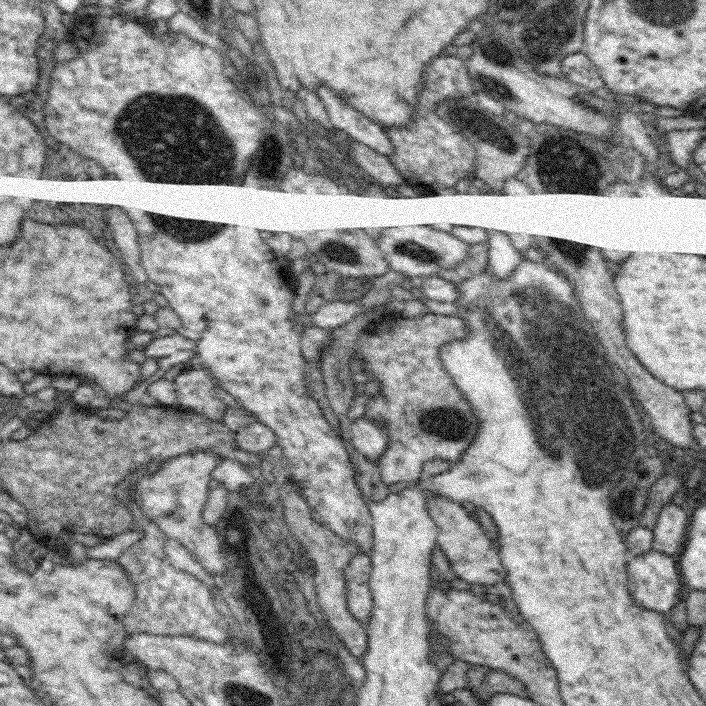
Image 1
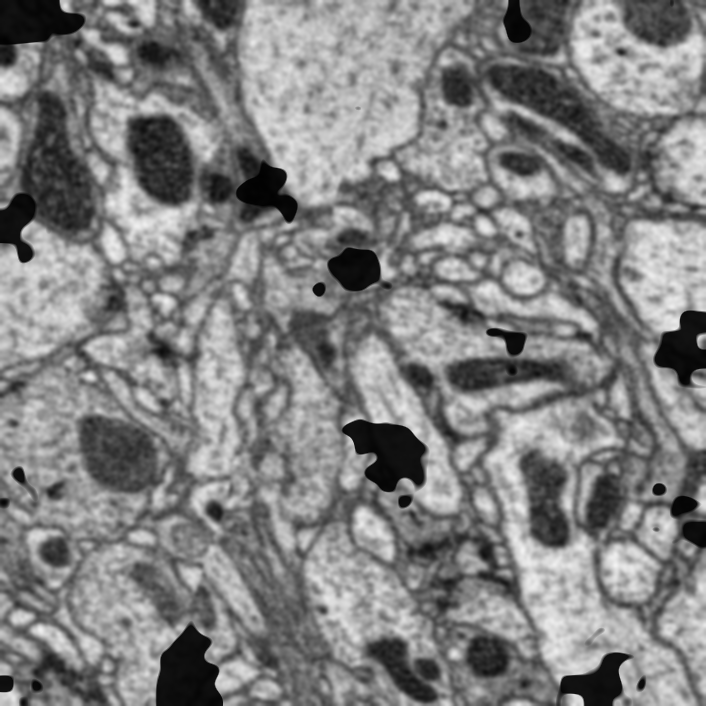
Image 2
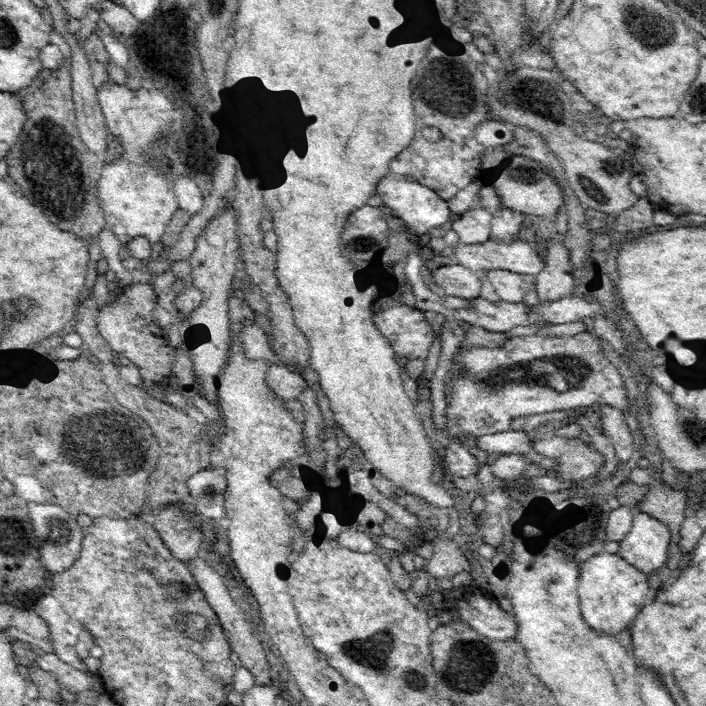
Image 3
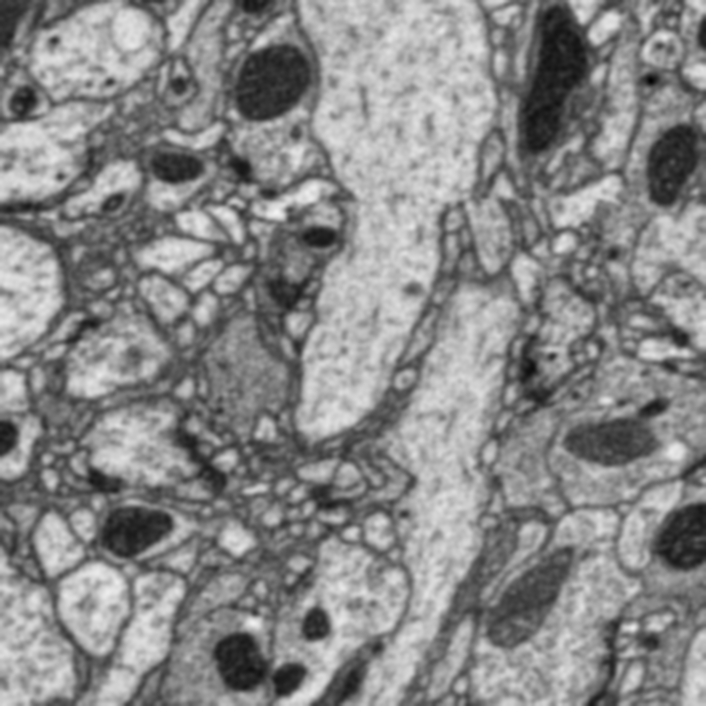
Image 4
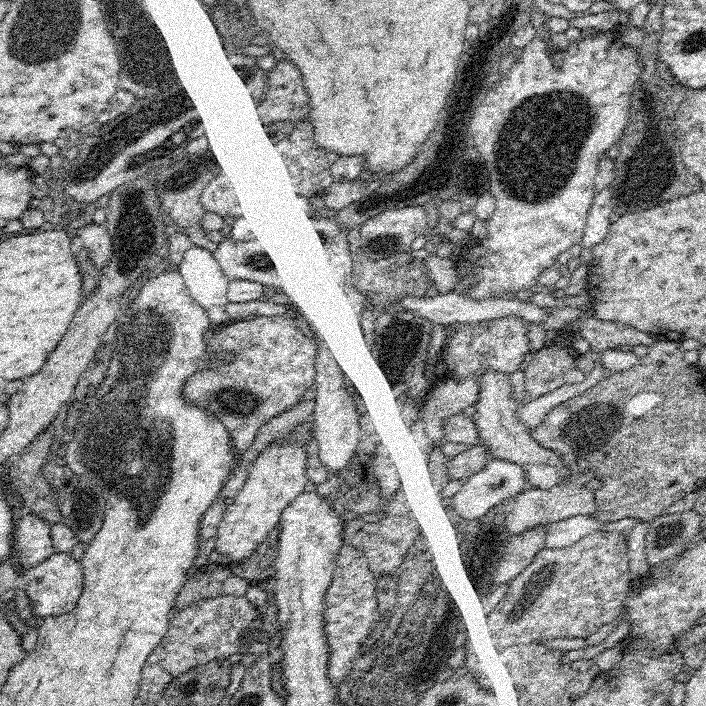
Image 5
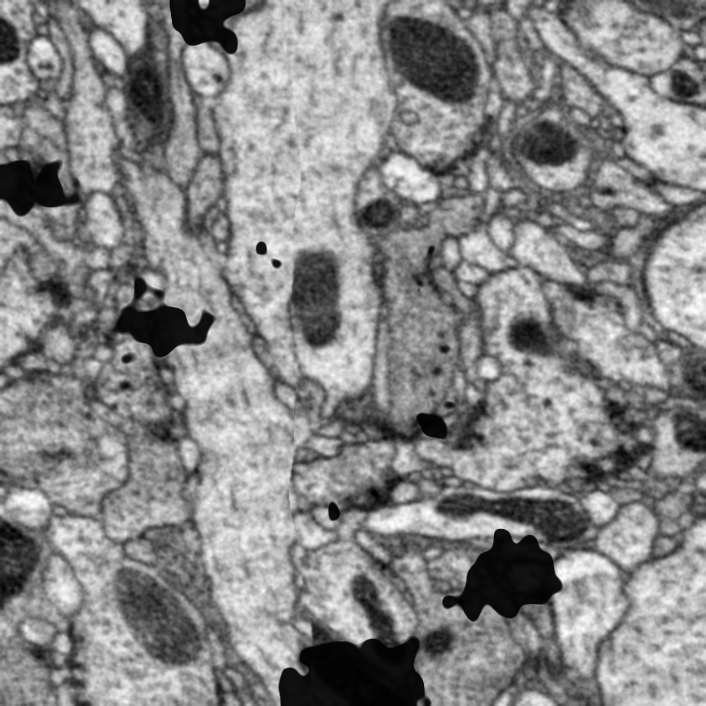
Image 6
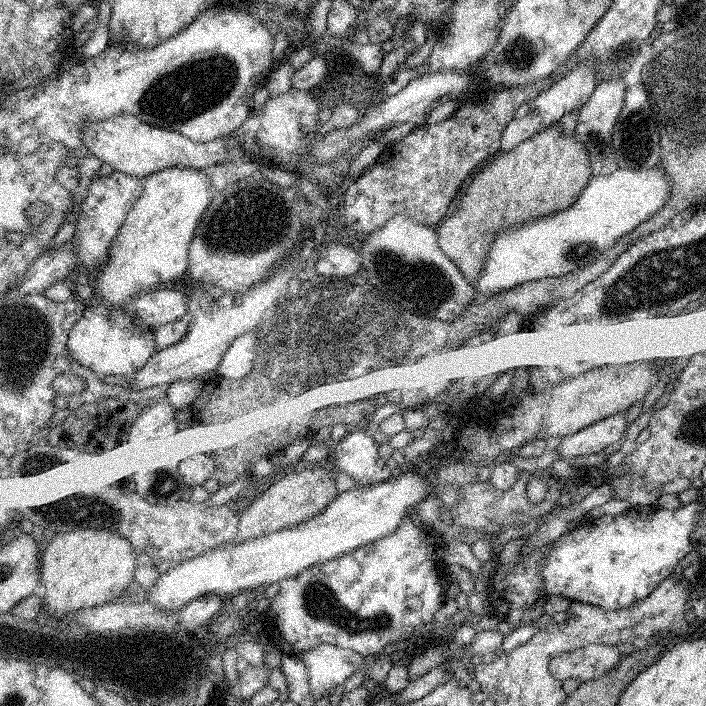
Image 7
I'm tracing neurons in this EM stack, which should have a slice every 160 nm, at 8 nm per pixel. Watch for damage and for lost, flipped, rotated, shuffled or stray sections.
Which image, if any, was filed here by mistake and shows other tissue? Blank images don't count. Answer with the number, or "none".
7

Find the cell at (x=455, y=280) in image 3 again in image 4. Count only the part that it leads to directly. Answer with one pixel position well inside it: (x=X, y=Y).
(x=233, y=279)

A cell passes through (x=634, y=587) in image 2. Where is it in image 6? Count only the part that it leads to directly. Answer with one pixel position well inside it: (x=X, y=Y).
(x=586, y=587)

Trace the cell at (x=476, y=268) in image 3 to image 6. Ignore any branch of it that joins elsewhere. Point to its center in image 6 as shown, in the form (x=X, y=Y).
(x=535, y=247)

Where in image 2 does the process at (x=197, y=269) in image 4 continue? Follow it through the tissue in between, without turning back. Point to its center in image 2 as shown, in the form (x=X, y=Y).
(x=523, y=279)

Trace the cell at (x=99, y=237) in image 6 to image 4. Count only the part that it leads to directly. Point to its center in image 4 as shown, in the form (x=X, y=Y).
(x=571, y=204)

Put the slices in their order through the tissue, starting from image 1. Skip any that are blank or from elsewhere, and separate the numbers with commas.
1, 5, 2, 3, 4, 6

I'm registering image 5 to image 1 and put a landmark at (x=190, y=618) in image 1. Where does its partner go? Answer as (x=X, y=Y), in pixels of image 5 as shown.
(x=530, y=609)

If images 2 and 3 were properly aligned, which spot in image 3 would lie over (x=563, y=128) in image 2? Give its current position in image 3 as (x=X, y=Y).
(x=559, y=140)

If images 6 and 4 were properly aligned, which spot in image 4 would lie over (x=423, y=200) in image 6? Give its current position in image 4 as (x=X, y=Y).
(x=269, y=213)

